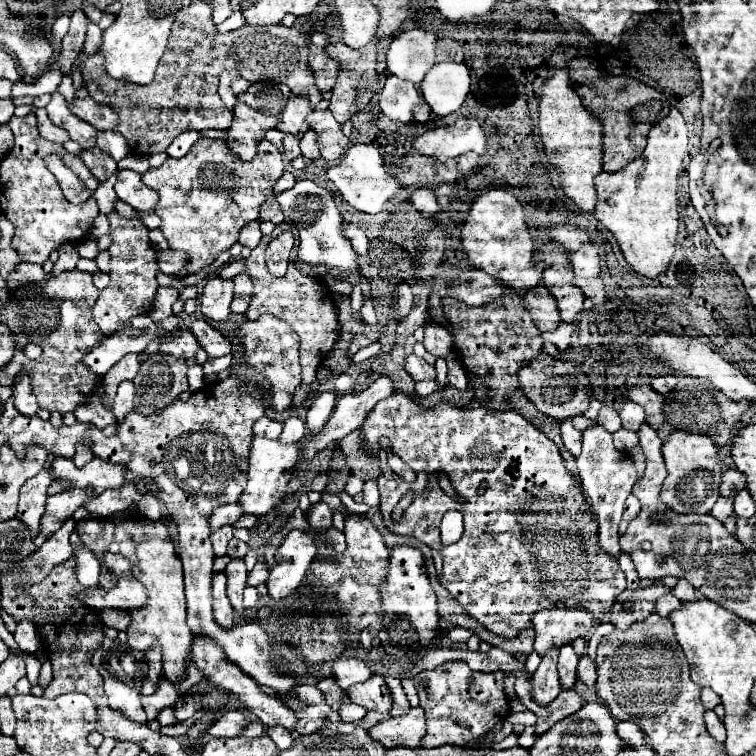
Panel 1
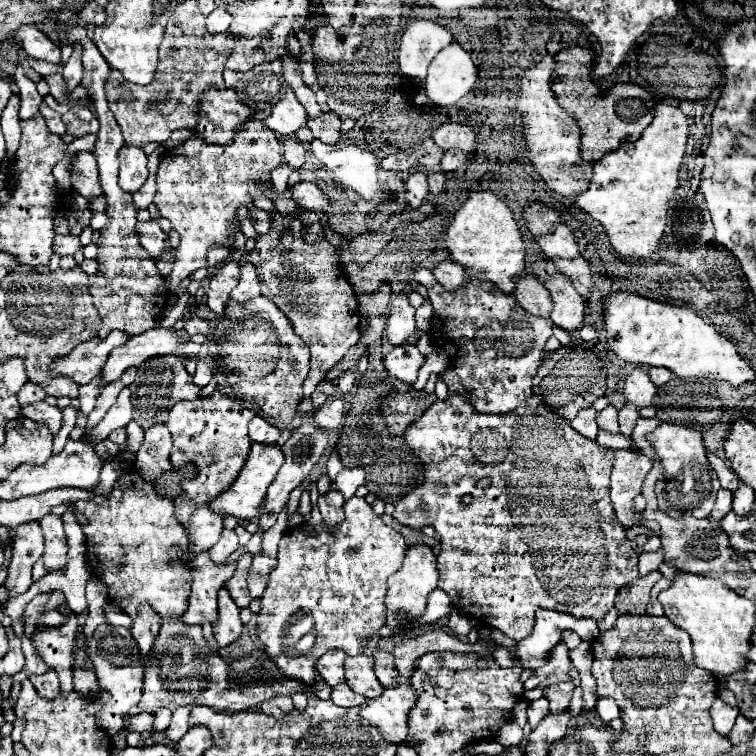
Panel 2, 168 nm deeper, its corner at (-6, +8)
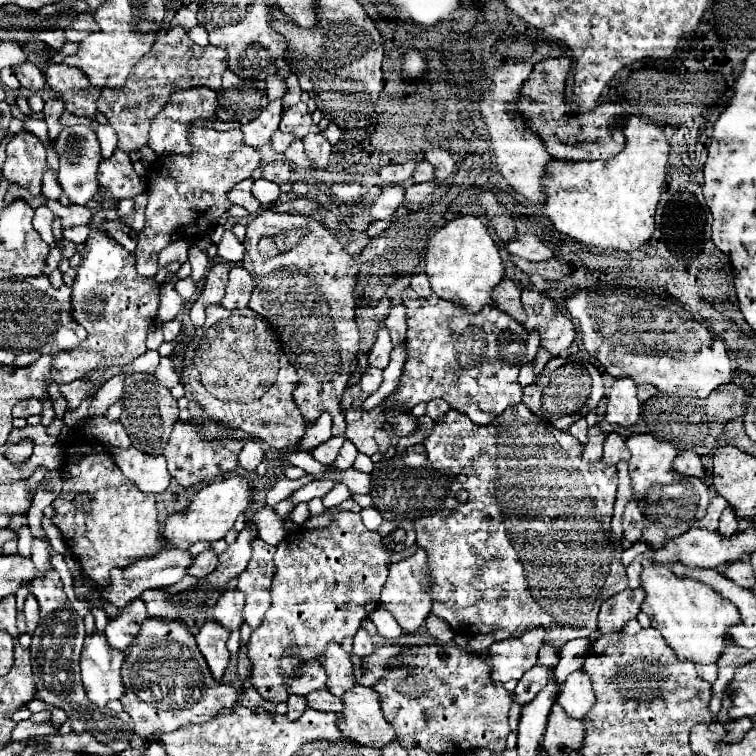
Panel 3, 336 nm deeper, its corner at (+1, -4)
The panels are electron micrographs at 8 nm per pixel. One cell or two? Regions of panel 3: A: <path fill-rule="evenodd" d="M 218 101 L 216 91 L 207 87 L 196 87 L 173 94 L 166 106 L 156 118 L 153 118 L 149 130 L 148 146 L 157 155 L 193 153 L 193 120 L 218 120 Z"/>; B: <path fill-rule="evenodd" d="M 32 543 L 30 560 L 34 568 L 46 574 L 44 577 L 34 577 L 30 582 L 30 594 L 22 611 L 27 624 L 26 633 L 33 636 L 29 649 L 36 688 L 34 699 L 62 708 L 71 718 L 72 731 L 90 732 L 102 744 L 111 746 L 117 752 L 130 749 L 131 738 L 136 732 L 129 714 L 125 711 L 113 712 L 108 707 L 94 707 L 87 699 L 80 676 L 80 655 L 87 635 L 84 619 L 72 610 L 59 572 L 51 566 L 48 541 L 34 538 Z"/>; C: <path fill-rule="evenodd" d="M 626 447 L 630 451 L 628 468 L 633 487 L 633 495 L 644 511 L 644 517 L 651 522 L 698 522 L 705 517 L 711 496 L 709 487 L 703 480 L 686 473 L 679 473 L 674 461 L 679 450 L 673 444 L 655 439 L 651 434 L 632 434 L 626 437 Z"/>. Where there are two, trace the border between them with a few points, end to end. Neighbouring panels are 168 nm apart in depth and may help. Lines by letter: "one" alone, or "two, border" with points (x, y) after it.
A: one
B: two, border (30, 594), (36, 600), (39, 608), (39, 621), (32, 635)
C: one

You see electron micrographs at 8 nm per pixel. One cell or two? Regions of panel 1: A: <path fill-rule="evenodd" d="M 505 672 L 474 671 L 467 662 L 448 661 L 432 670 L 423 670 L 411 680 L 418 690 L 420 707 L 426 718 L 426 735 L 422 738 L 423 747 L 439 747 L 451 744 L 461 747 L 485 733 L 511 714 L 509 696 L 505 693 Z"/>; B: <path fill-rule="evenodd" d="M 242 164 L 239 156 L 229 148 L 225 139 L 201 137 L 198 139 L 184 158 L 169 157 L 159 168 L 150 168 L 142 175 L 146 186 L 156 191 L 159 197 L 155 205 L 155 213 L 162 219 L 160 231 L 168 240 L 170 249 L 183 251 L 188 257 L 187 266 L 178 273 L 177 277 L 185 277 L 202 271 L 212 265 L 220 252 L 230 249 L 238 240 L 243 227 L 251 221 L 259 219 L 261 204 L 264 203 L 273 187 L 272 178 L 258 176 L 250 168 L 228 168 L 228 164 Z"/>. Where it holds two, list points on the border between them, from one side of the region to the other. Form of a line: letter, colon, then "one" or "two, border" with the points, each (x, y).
A: one
B: one

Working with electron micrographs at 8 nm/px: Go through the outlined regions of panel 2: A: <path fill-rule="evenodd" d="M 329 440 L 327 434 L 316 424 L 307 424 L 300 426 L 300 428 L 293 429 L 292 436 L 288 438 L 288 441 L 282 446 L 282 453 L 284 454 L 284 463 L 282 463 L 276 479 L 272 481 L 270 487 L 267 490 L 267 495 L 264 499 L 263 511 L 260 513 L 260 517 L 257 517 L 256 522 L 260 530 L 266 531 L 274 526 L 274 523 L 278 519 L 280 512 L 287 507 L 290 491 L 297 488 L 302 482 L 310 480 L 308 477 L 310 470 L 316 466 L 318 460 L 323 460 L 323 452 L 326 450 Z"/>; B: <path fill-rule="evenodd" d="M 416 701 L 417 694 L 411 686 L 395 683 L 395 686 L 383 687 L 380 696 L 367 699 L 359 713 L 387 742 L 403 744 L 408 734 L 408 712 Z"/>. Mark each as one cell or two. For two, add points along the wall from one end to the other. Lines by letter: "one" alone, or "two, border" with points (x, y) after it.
A: one
B: one

